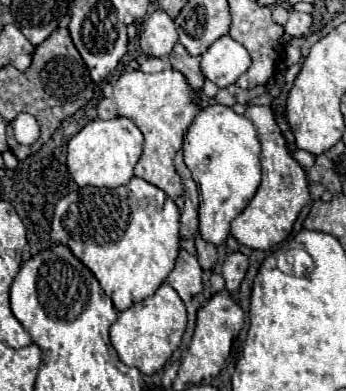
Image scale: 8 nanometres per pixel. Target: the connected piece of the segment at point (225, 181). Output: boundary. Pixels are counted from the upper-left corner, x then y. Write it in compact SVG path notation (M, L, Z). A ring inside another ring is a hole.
M209 105L201 109L185 133L183 155L185 165L191 171L197 187L199 187L199 233L209 243L225 243L229 235L229 223L247 207L251 197L255 195L261 183L261 165L259 165L259 139L253 123L245 115L237 115L231 107L225 105Z

